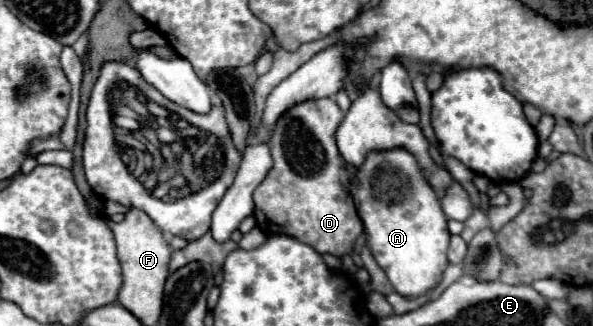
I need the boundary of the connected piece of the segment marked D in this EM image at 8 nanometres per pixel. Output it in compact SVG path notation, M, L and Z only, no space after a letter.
M323 97L319 101L303 101L303 105L293 105L287 109L287 113L283 113L283 117L279 117L275 123L269 141L273 167L253 193L253 217L265 235L289 235L311 245L321 255L329 253L339 259L353 251L355 239L363 233L363 223L359 221L349 195L349 169L335 145L335 129L341 119L343 111L331 97Z

